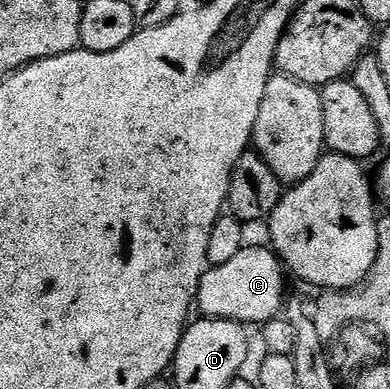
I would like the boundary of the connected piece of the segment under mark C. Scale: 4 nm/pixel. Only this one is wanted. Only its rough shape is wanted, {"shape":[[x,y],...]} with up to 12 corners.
{"shape":[[272,247],[212,265],[196,307],[264,326],[282,315],[286,269]]}

